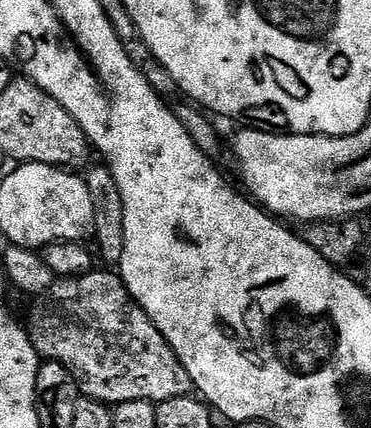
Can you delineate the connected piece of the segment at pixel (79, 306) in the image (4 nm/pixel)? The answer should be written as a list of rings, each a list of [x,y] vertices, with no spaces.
[[[91,272],[83,278],[55,281],[54,287],[41,299],[38,319],[29,323],[28,330],[34,347],[43,359],[58,362],[71,375],[82,381],[89,397],[95,402],[151,402],[157,404],[173,398],[184,398],[191,393],[190,374],[174,355],[173,348],[157,328],[145,310],[134,301],[125,282],[117,273]]]

